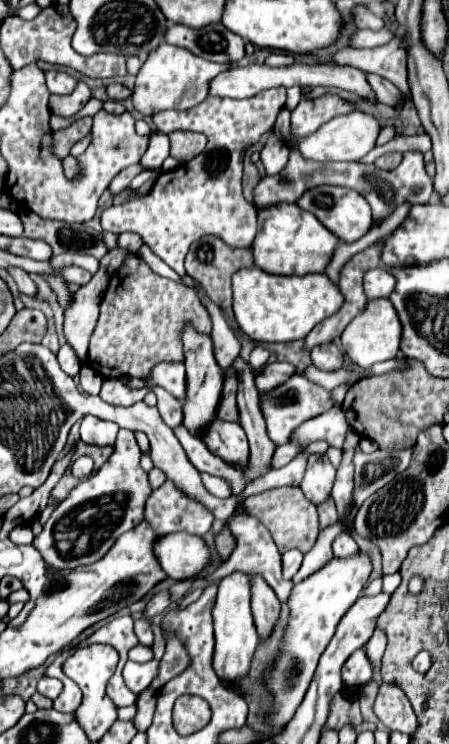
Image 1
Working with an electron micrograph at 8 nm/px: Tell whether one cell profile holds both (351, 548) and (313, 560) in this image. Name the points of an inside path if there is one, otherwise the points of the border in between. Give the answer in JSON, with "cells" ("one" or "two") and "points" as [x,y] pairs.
{"cells":"two","points":[[333,557],[332,542],[338,537],[338,534],[341,534],[346,530]]}

